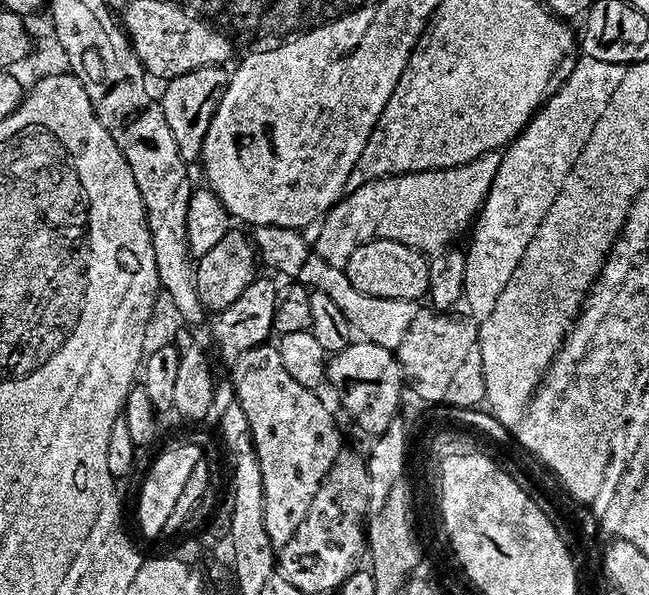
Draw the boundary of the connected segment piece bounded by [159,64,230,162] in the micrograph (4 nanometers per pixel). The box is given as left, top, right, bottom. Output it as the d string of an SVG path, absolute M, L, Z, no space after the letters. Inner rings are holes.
M215 64L190 70L190 74L178 74L163 85L164 96L159 97L160 106L165 112L166 123L174 134L178 150L187 162L196 162L200 159L206 130L210 130L210 118L214 118L214 110L218 110L218 102L226 90L229 75L227 67Z

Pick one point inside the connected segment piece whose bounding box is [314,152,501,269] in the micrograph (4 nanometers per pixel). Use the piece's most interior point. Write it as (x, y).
(428, 210)

